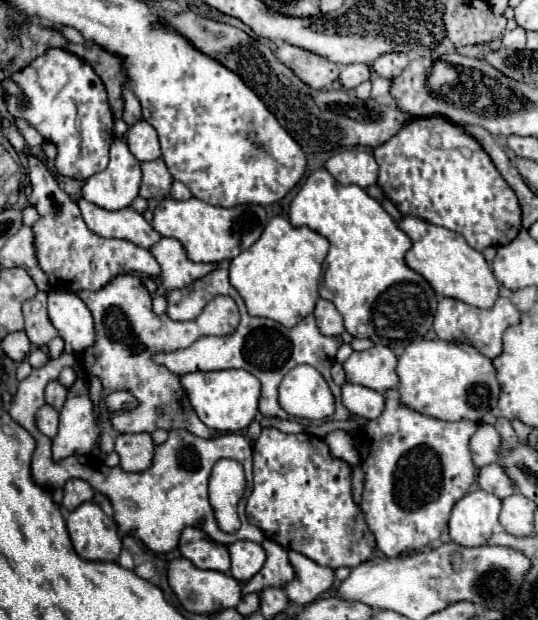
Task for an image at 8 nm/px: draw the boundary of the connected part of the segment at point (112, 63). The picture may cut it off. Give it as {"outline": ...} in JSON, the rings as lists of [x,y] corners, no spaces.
{"outline":[[[69,42],[65,46],[71,54],[79,56],[81,60],[85,60],[95,74],[103,80],[107,96],[109,96],[109,104],[113,110],[115,118],[121,118],[121,110],[123,110],[123,98],[121,98],[121,82],[125,82],[125,76],[121,72],[121,60],[105,50],[101,50],[99,46],[81,46],[81,44],[73,44]]]}

